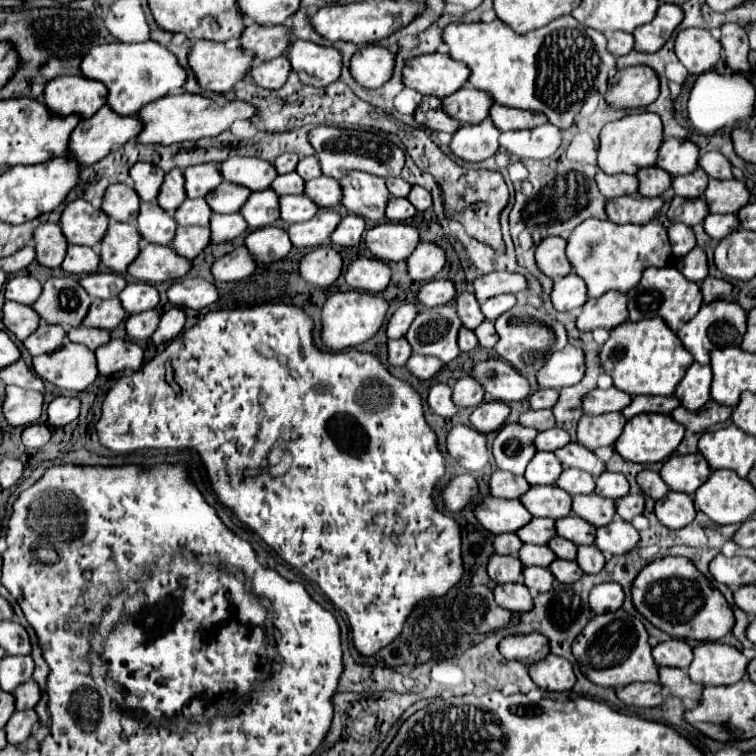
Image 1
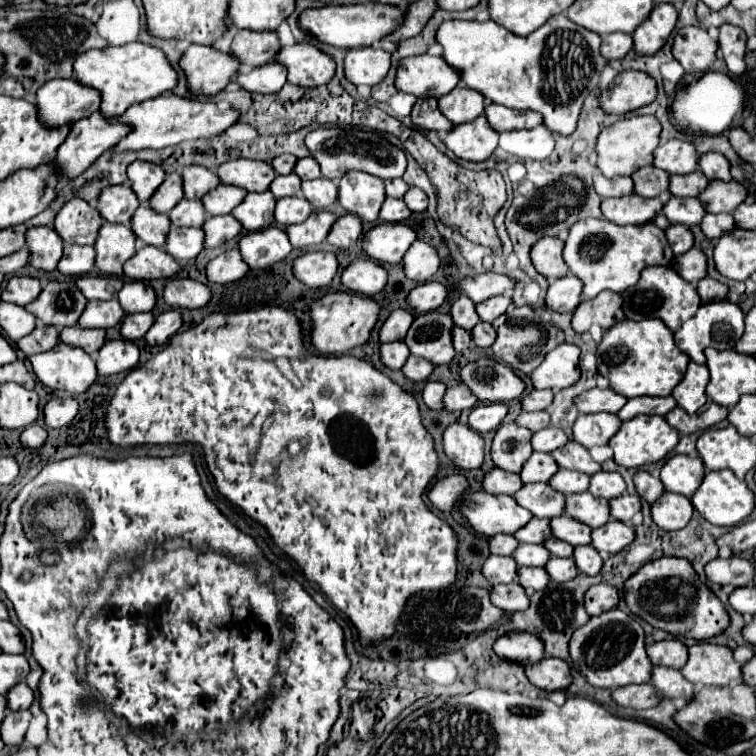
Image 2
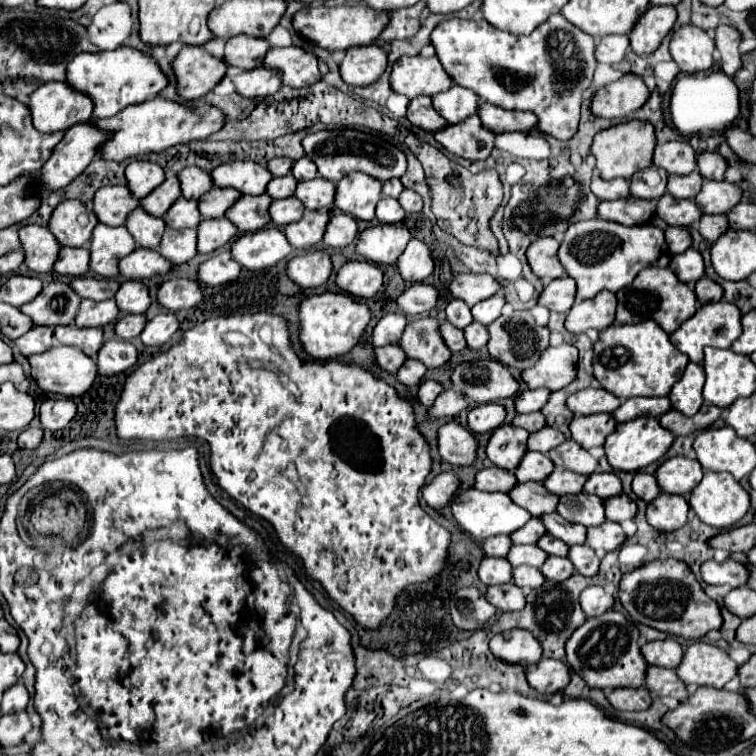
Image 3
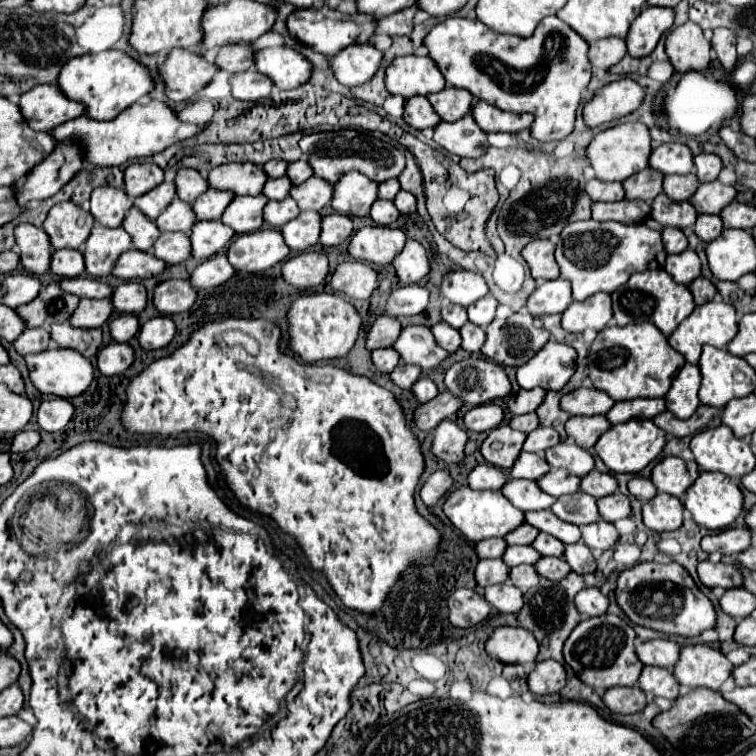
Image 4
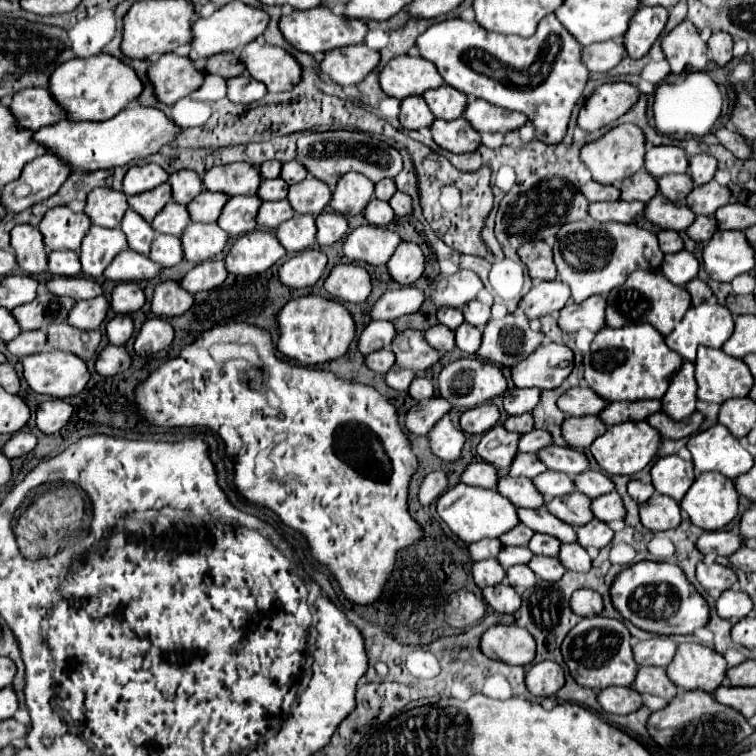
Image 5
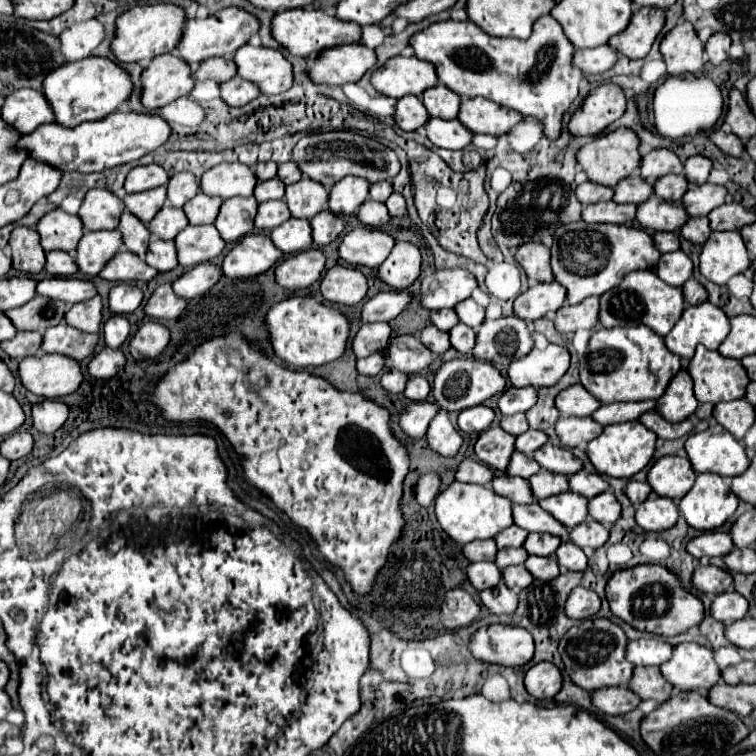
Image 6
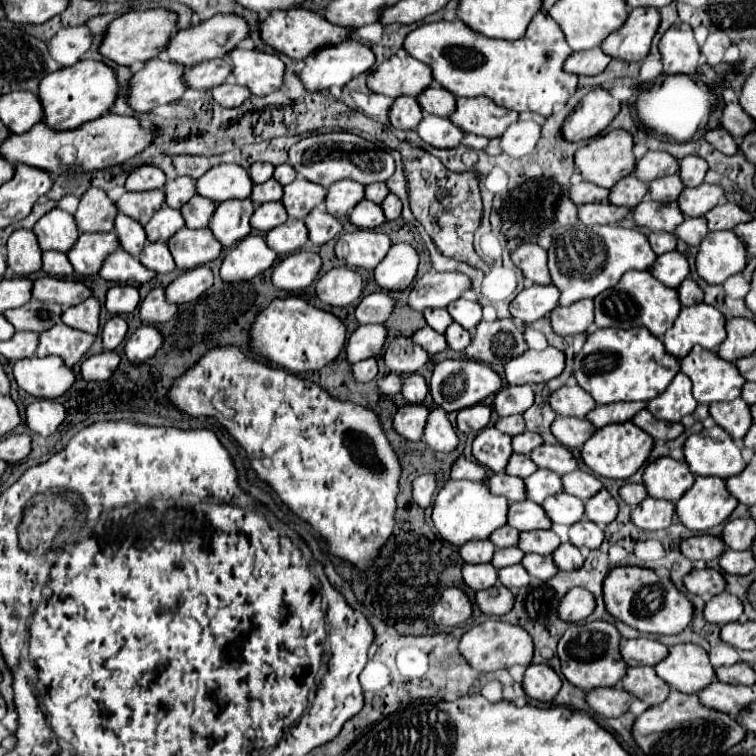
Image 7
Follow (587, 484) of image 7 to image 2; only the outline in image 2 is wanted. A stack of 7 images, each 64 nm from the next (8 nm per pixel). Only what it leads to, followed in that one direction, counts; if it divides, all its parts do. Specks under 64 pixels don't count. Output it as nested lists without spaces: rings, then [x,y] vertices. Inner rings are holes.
[[[600,470],[590,478],[588,492],[594,494],[594,496],[612,500],[612,498],[618,498],[618,496],[622,496],[626,492],[626,482],[618,472]]]

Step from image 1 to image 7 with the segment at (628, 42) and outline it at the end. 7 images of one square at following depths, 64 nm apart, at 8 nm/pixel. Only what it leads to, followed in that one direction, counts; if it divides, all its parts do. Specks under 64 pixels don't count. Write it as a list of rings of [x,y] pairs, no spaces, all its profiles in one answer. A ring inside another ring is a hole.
[[[586,50],[586,52],[572,52],[564,62],[564,72],[576,74],[576,76],[596,76],[604,72],[610,58],[600,50]]]

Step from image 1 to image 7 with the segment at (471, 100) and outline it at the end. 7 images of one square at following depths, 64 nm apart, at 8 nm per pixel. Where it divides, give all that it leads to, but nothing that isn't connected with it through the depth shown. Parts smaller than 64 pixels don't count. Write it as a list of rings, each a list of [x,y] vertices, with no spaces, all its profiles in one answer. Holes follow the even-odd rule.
[[[432,84],[432,86],[428,86],[426,90],[422,90],[416,96],[416,102],[428,114],[434,114],[434,116],[450,116],[450,112],[454,110],[456,98],[454,98],[454,94],[446,92],[446,88]]]

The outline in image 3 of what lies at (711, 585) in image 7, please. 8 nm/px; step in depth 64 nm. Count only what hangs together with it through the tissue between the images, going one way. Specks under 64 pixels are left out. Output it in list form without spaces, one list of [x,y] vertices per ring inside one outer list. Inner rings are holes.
[[[730,558],[720,564],[714,560],[706,560],[700,566],[700,574],[706,584],[728,584],[732,588],[746,586],[746,580],[748,580],[746,566],[742,566],[740,562],[734,562]]]

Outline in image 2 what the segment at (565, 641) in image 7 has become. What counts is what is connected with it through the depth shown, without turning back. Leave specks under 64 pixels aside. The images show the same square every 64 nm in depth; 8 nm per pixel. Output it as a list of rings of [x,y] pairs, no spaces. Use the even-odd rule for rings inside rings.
[[[622,610],[604,612],[602,616],[594,616],[580,626],[570,640],[570,658],[574,668],[592,686],[606,690],[628,684],[644,684],[650,680],[652,672],[652,664],[644,650],[644,630],[634,616]]]

